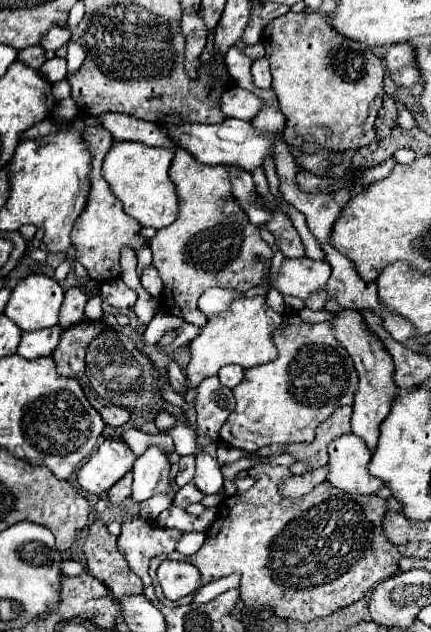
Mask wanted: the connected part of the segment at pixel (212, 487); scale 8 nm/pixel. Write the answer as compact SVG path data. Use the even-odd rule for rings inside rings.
M205 452L197 454L197 470L195 470L193 484L203 494L217 494L223 488L223 474L219 468L219 462L213 456Z

